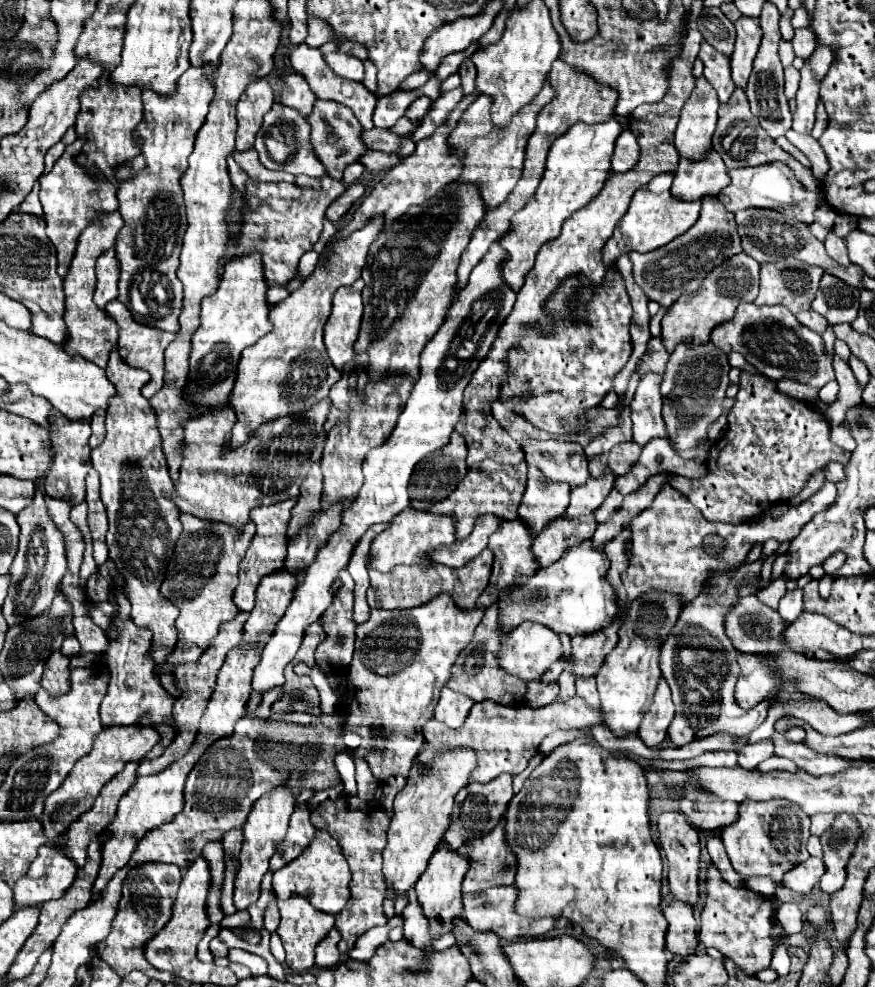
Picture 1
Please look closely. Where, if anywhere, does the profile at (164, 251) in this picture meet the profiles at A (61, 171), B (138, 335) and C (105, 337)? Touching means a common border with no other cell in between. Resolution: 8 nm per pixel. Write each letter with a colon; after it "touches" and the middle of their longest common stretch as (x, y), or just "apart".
A: touches (117, 198)
B: touches (142, 323)
C: touches (121, 228)

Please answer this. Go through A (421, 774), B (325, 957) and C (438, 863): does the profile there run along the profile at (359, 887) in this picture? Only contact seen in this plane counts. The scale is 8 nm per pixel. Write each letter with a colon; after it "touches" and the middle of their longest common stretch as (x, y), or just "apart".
A: touches (382, 853)
B: touches (339, 940)
C: apart

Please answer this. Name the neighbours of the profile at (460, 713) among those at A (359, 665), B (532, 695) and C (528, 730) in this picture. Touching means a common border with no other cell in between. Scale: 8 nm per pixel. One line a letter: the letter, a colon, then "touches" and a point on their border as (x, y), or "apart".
A: touches (437, 700)
B: apart
C: touches (452, 727)

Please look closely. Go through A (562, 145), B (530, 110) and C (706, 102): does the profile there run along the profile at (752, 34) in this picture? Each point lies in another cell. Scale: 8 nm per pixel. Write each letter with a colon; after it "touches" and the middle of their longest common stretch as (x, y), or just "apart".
A: apart
B: apart
C: apart

